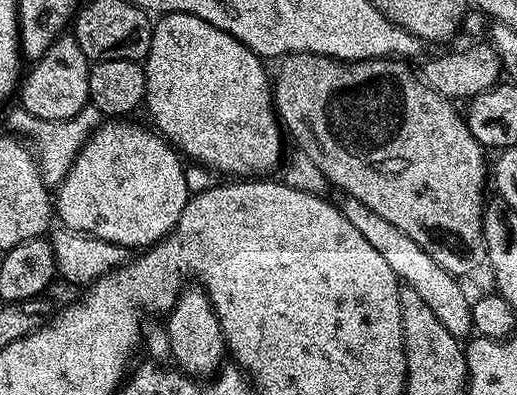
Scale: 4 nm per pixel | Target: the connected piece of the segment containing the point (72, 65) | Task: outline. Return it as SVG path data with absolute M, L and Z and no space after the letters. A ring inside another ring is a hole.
M61 34L46 50L41 60L35 61L27 69L18 88L19 107L25 112L34 114L34 118L47 120L65 120L74 118L81 110L89 107L88 91L90 90L90 61L82 54L75 35Z

